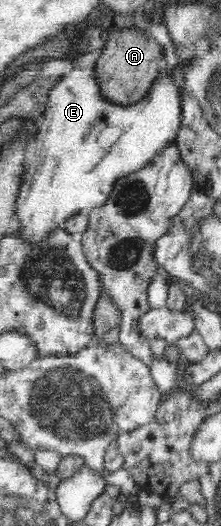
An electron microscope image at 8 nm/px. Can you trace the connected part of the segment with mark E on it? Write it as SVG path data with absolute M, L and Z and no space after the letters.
M84 52L72 58L70 72L52 80L48 102L32 143L27 171L17 198L17 215L27 238L44 238L52 228L62 226L64 218L68 218L70 214L102 206L112 190L112 184L158 158L162 150L174 144L180 127L180 79L174 83L172 78L163 78L161 81L158 78L142 102L129 106L120 105L104 97L97 60L95 64L82 68L78 60L80 56L84 56Z

